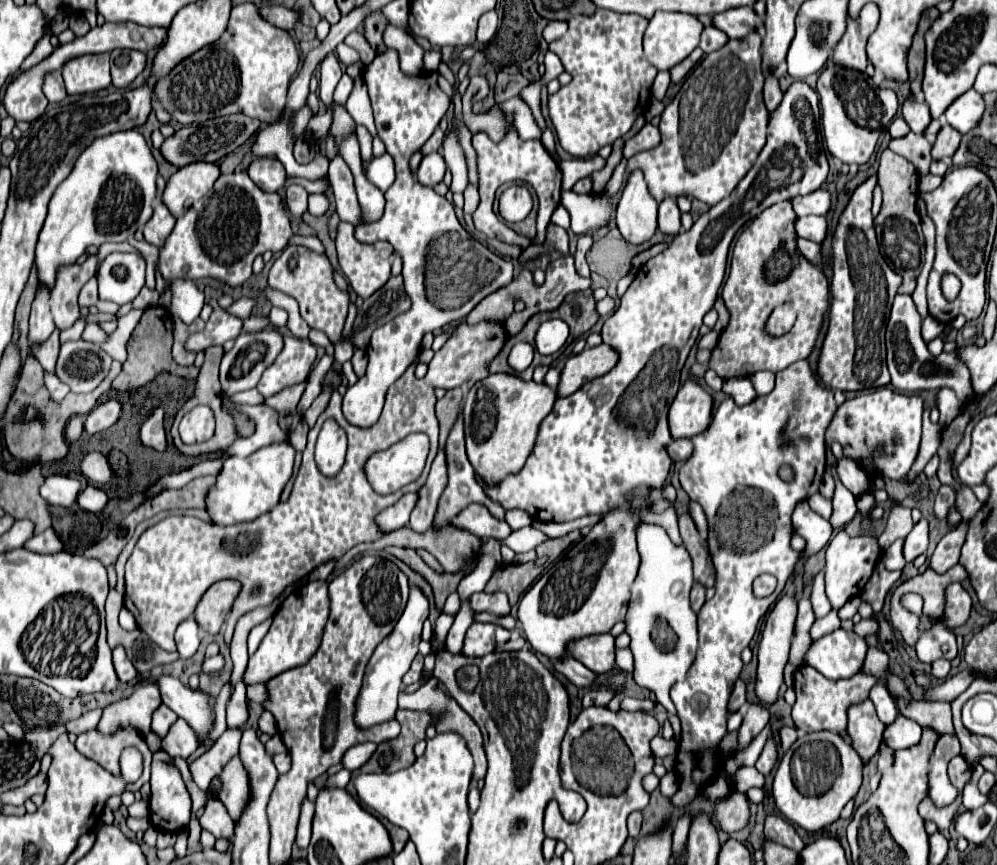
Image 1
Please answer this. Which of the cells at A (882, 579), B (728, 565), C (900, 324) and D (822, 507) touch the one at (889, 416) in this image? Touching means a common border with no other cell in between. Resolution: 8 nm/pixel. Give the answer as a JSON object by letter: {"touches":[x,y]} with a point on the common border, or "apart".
{"A":"apart","B":{"touches":[829,425]},"C":{"touches":[902,391]},"D":"apart"}

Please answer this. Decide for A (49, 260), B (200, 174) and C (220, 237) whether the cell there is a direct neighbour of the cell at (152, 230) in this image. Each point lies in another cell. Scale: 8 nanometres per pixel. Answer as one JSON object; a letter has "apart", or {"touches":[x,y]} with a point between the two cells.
{"A":{"touches":[152,213]},"B":{"touches":[168,209]},"C":{"touches":[169,234]}}

